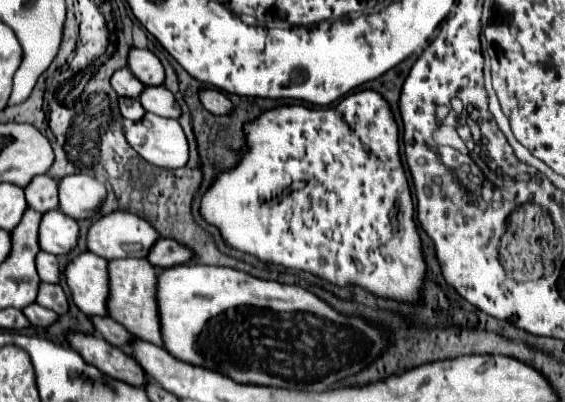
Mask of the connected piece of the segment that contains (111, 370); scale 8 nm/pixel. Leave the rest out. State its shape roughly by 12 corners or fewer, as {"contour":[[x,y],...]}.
{"contour":[[73,332],[67,340],[103,374],[149,384],[137,360],[105,338]]}

